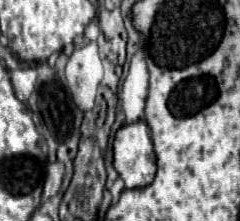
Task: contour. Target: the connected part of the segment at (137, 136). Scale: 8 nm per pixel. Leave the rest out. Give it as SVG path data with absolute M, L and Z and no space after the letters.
M139 120L133 124L125 124L117 130L115 140L113 140L113 166L119 172L119 176L125 182L125 188L141 188L147 186L153 176L155 176L155 150L151 142L151 132L149 126Z

